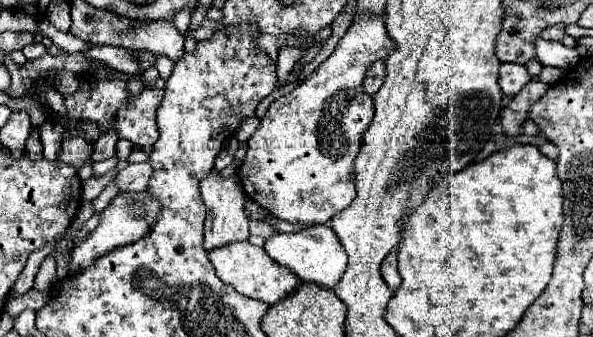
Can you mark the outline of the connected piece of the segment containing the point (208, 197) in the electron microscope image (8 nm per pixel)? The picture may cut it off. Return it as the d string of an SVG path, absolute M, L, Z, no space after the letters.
M212 171L206 179L200 183L200 193L202 201L206 205L206 223L204 223L204 249L212 251L216 247L230 245L234 241L246 241L248 239L248 217L244 213L244 201L246 193L242 191L242 185L236 177L222 179L218 171Z

